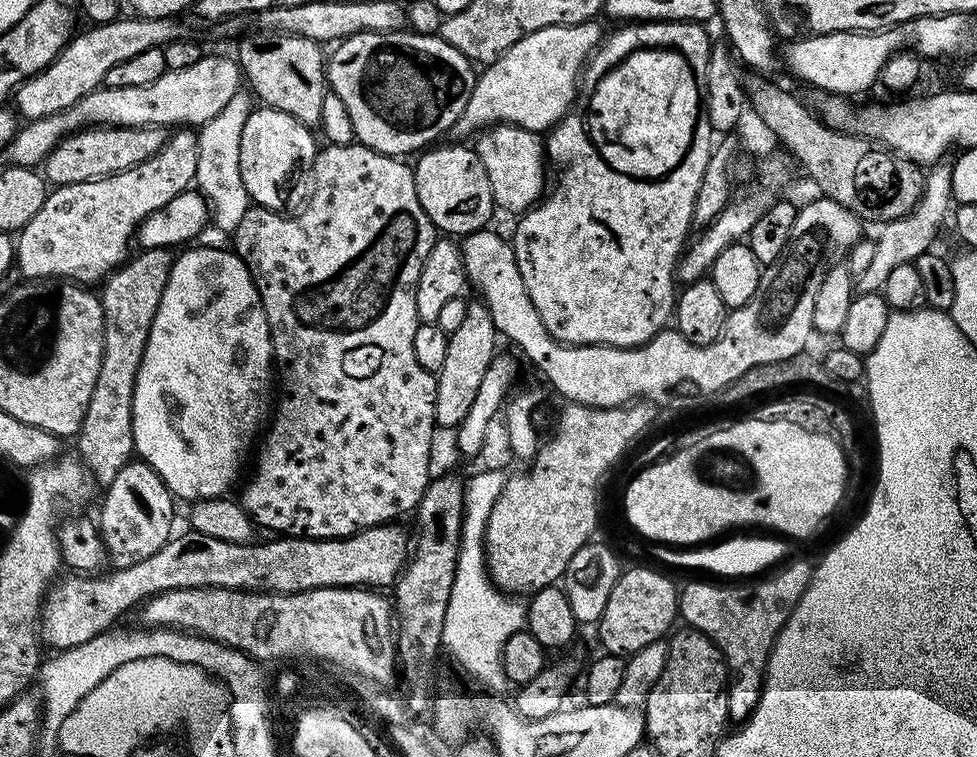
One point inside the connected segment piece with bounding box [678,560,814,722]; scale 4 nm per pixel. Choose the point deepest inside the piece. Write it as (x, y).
(743, 622)

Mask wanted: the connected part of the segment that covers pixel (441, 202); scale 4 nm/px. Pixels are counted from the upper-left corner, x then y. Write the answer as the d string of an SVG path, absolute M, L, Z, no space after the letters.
M441 143L421 151L415 157L412 173L414 190L418 190L418 202L422 202L422 210L426 210L426 218L430 218L437 233L463 238L471 232L489 227L488 219L494 213L494 205L490 194L490 178L486 178L486 166L482 166L482 158L478 158L475 147L468 145L467 148L464 145L467 143L456 143L460 144Z

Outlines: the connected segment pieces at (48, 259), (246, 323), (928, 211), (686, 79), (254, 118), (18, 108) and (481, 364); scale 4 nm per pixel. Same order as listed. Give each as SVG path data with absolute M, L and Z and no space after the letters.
M173 132L176 133L171 133L154 155L130 170L90 182L53 187L46 202L42 202L42 210L15 237L14 264L19 275L29 281L63 280L81 286L96 286L107 280L115 268L129 259L128 247L134 244L141 222L154 210L162 210L170 198L189 191L196 179L197 133Z
M227 247L191 248L172 261L166 290L162 290L162 302L158 302L158 314L154 314L150 338L138 366L132 399L135 455L157 472L177 501L187 502L223 497L235 482L244 451L252 439L254 444L265 423L268 379L274 376L268 319L248 267Z
M937 162L927 169L924 177L924 192L920 196L920 201L914 206L910 214L906 214L897 220L883 225L880 232L874 236L876 246L874 248L874 258L871 259L870 266L865 272L855 277L854 288L857 293L880 292L884 287L886 278L898 266L906 266L917 260L923 252L929 251L936 240L936 235L940 232L940 226L944 219L949 219L950 209L953 207L952 199L952 165L948 162Z
M691 20L628 22L617 28L620 28L617 32L612 32L609 36L607 33L596 51L588 57L588 63L585 64L578 81L578 95L572 107L556 123L556 127L547 133L546 160L549 165L556 164L557 188L553 192L551 189L543 199L533 204L517 219L520 221L516 224L516 233L510 236L510 243L518 262L518 274L522 274L522 282L526 282L526 294L530 294L530 302L534 302L538 318L542 318L552 337L563 344L640 348L658 333L665 331L673 319L678 295L678 261L689 239L688 232L692 228L698 186L702 186L702 174L706 174L706 162L710 162L714 147L714 129L708 113L710 39L704 33L705 25Z
M267 106L251 109L242 128L239 161L242 183L253 205L272 212L287 213L303 205L312 186L312 164L316 160L318 143L309 125Z
M128 14L105 24L85 27L85 32L77 31L68 41L68 45L60 51L58 58L50 62L50 66L20 83L20 87L14 92L15 111L25 121L30 121L58 114L74 106L74 102L78 102L95 88L101 87L106 74L110 74L110 70L114 70L118 62L126 62L127 59L134 58L145 50L163 48L165 44L181 39L180 22L179 19L170 16L142 18Z
M482 302L469 303L466 318L463 319L458 330L454 330L448 337L442 370L435 373L436 423L441 429L456 430L466 418L470 406L474 404L478 395L486 370L490 370L492 360L498 355L496 340L498 341L498 333L490 318L490 310Z

